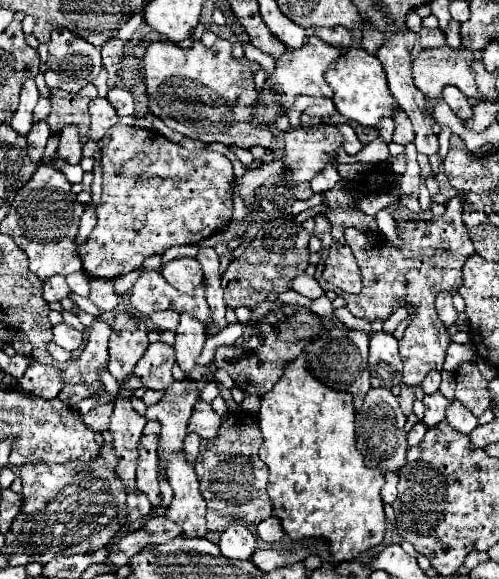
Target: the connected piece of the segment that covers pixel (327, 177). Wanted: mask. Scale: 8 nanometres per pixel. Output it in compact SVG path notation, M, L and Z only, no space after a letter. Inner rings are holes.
M326 165L326 169L322 169L322 173L318 177L314 177L314 181L310 181L310 185L312 185L314 193L322 193L326 189L332 189L338 183L338 179L340 179L340 175L334 169L334 165Z

